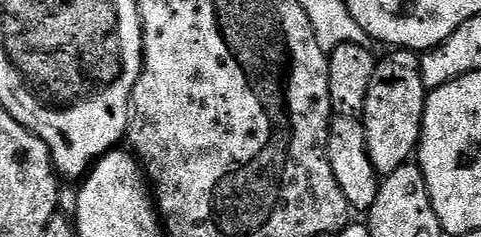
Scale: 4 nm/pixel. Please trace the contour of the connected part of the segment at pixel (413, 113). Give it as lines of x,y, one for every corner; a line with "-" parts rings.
396,48
388,53
391,54
375,66
373,83
369,83
369,95
361,118
363,129
367,132
369,159
379,175
397,171
397,167
408,164
416,156
429,92
421,75
418,52

